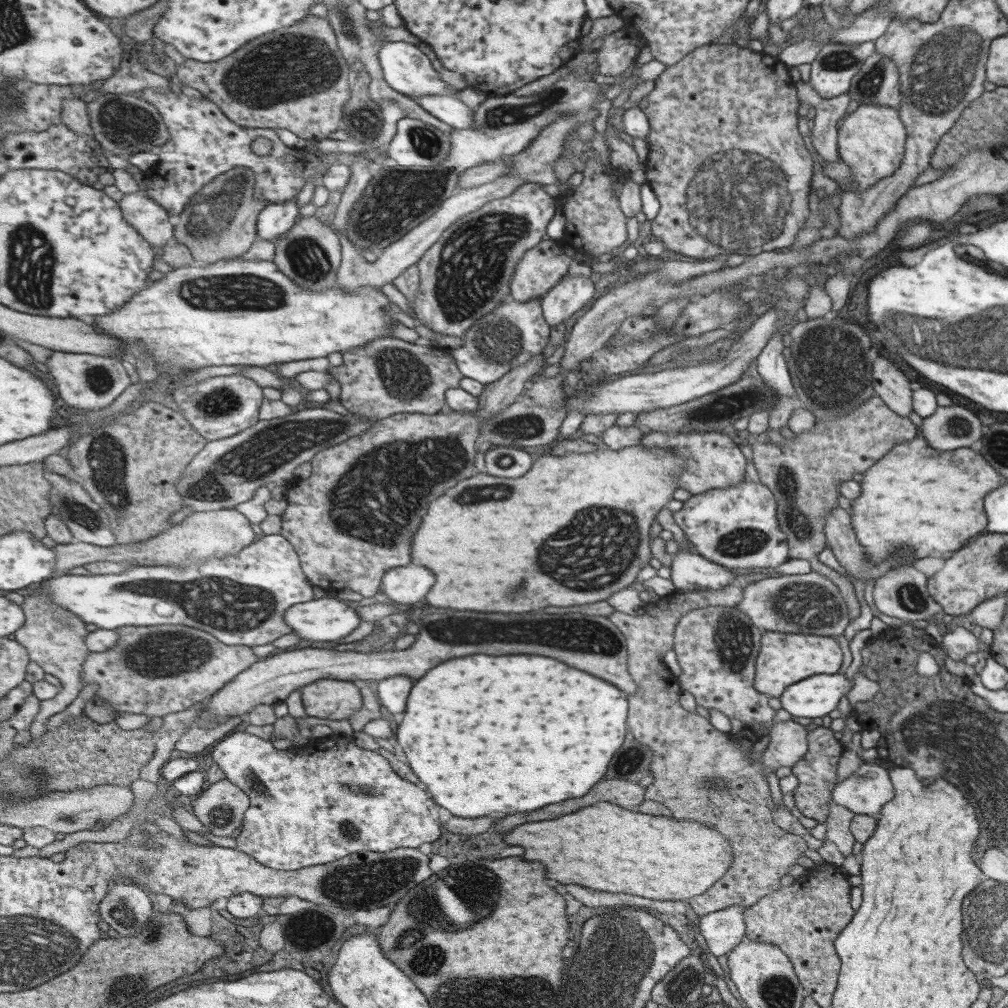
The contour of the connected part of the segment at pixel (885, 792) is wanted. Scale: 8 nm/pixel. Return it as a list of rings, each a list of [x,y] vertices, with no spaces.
[[[860,764],[859,768],[837,784],[831,799],[854,815],[876,816],[894,798],[889,772],[879,765]]]

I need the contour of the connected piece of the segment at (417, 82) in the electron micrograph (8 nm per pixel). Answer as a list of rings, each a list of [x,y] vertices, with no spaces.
[[[388,41],[380,50],[379,55],[385,80],[395,89],[395,92],[405,96],[429,96],[430,94],[441,94],[443,96],[455,96],[457,91],[451,89],[446,82],[439,79],[439,73],[431,68],[429,58],[410,42],[391,42]]]

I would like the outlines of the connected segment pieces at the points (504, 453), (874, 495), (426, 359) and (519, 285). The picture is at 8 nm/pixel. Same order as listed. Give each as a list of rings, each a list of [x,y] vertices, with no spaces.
[[[493,446],[485,453],[484,464],[489,476],[517,478],[529,470],[531,458],[521,448]]]
[[[918,433],[911,440],[905,441],[904,443],[894,444],[894,446],[890,448],[890,451],[882,457],[883,460],[880,459],[879,462],[874,463],[875,468],[867,468],[867,470],[862,473],[863,480],[858,482],[861,492],[859,492],[857,499],[850,501],[850,524],[853,526],[854,535],[856,537],[859,536],[858,543],[862,546],[863,552],[869,556],[867,559],[872,564],[875,564],[875,568],[879,566],[881,562],[887,562],[887,560],[889,560],[889,566],[897,567],[909,566],[913,560],[925,558],[925,556],[941,558],[943,552],[953,552],[953,550],[961,548],[967,538],[971,538],[971,536],[975,536],[977,532],[981,532],[981,530],[985,528],[985,524],[987,524],[985,514],[983,514],[981,500],[983,500],[983,496],[985,496],[989,490],[993,490],[993,488],[999,486],[1001,476],[999,476],[979,454],[975,454],[975,452],[969,450],[969,448],[959,448],[959,450],[955,450],[955,452],[939,452],[939,454],[935,456],[935,450],[931,450],[929,446],[923,446],[923,444],[924,441],[921,433]]]
[[[395,337],[372,340],[363,348],[344,353],[342,360],[342,365],[329,368],[343,386],[340,402],[350,412],[370,420],[398,413],[435,414],[445,402],[445,392],[459,387],[463,377],[449,351]]]
[[[556,239],[542,240],[515,263],[509,298],[527,302],[541,297],[566,275],[571,261]]]

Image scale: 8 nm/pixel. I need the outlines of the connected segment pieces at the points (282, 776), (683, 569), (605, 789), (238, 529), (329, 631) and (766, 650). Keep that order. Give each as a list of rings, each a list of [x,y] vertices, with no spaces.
[[[246,730],[234,732],[212,747],[213,761],[223,769],[226,778],[250,796],[242,830],[235,838],[237,849],[268,867],[293,871],[332,863],[351,854],[391,852],[401,847],[417,849],[423,842],[439,840],[445,824],[441,822],[443,808],[431,800],[425,788],[411,784],[407,776],[399,776],[385,756],[349,742],[339,744],[339,748],[327,748],[327,752],[343,760],[325,760],[325,750],[317,746],[277,750],[269,740]]]
[[[682,549],[672,555],[670,581],[680,590],[698,590],[723,588],[735,580],[735,573],[724,566],[705,560],[698,554]]]
[[[605,780],[599,784],[599,794],[603,800],[609,800],[613,804],[623,806],[623,808],[634,808],[644,801],[645,788],[631,783],[627,780]]]
[[[233,508],[193,512],[177,525],[146,541],[113,544],[104,548],[104,557],[111,562],[136,562],[143,566],[180,566],[194,559],[235,556],[259,539],[251,523],[245,514]]]
[[[333,594],[291,607],[287,624],[307,642],[337,643],[361,626],[357,605],[345,604]]]
[[[763,631],[754,664],[754,689],[768,697],[778,698],[791,685],[814,675],[833,675],[839,666],[841,650],[833,637]]]

